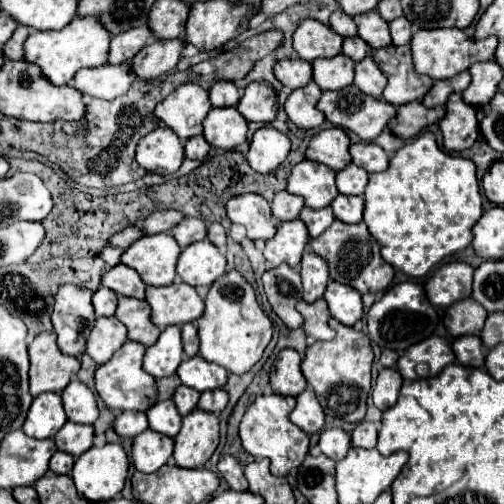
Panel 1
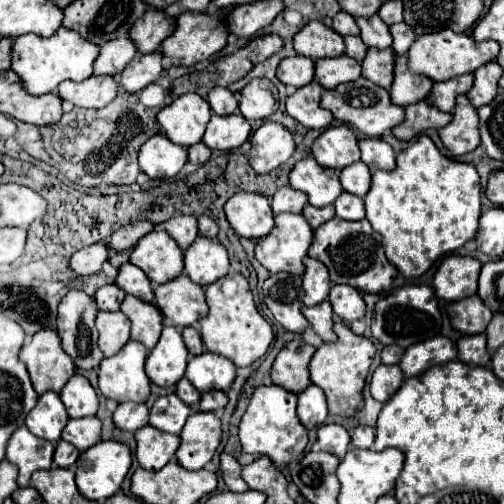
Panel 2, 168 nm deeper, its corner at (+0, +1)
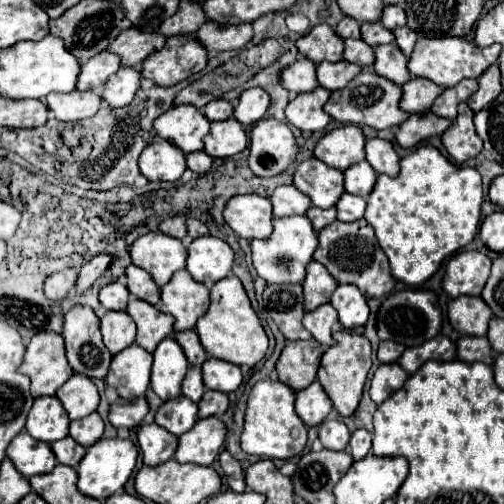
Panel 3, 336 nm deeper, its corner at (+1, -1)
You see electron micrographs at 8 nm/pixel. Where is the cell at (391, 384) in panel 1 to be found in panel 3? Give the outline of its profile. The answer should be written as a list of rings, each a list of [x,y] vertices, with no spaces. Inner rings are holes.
[[[389,363],[389,365],[379,365],[371,383],[369,383],[369,393],[371,399],[379,405],[387,397],[391,397],[395,391],[403,387],[407,381],[407,373],[399,367],[399,363]]]

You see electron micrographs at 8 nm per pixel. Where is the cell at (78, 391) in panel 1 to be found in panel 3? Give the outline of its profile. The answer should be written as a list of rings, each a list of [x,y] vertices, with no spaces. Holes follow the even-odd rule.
[[[75,373],[67,383],[57,389],[57,397],[63,403],[71,421],[91,415],[99,407],[99,393],[95,383],[79,373]]]

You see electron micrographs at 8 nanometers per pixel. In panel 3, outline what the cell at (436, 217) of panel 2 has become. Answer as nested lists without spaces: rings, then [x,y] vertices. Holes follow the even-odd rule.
[[[421,145],[411,155],[401,159],[401,171],[397,177],[377,177],[377,183],[367,201],[365,219],[373,225],[379,245],[389,259],[391,275],[405,285],[419,285],[439,269],[445,257],[453,255],[457,249],[473,241],[481,219],[481,203],[483,187],[477,169],[453,165],[433,145]]]

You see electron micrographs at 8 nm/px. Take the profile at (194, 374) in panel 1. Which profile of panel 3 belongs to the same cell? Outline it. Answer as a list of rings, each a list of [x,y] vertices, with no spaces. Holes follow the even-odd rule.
[[[209,357],[201,365],[201,373],[203,373],[205,387],[215,389],[215,391],[231,393],[241,385],[241,369],[233,363],[227,363],[215,357]]]

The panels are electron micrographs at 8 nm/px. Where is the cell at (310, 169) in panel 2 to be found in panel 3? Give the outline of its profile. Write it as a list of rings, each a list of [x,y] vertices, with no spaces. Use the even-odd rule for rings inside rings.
[[[307,159],[303,161],[295,175],[293,175],[293,185],[303,191],[311,203],[319,209],[329,209],[333,207],[339,197],[345,193],[343,189],[343,173],[339,169],[327,167],[319,159]]]

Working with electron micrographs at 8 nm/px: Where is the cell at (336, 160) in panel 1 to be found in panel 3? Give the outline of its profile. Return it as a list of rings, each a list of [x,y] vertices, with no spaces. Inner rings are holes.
[[[345,125],[323,135],[315,145],[315,157],[325,165],[345,171],[365,159],[365,137],[359,127]]]

